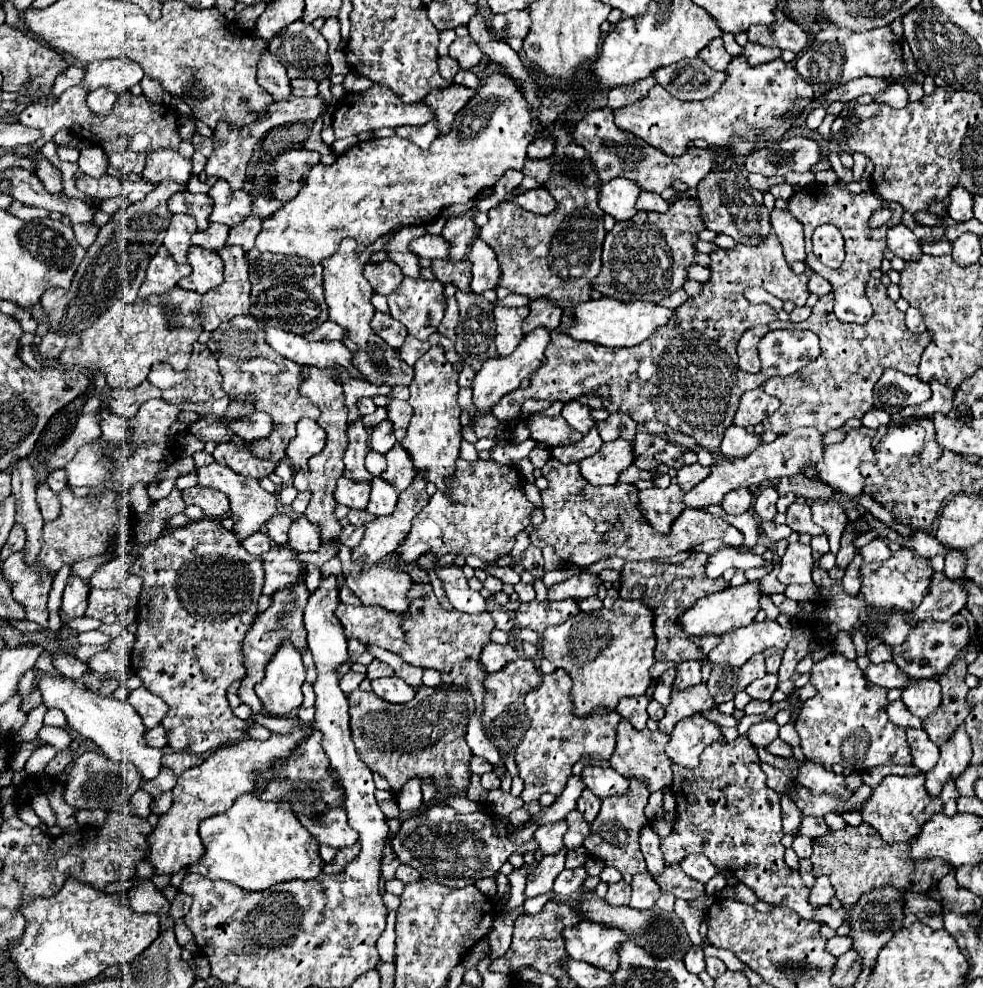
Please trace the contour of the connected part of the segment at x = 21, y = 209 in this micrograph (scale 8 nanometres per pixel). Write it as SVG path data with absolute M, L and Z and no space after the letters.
M13 201L13 203L9 205L7 213L15 215L15 217L19 217L19 219L23 219L23 221L31 221L31 219L35 219L35 217L45 217L45 215L41 215L39 209L31 209L31 207L27 207L27 205L19 203L19 201Z

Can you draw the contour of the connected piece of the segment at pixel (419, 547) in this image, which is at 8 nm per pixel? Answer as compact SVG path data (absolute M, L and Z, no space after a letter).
M459 459L457 471L447 485L453 487L451 493L445 495L437 491L429 499L429 505L413 519L411 533L395 553L399 563L413 563L427 551L437 555L475 555L481 561L495 561L507 555L515 545L515 535L531 525L535 505L523 495L523 479L513 465L499 465L483 459L467 463Z

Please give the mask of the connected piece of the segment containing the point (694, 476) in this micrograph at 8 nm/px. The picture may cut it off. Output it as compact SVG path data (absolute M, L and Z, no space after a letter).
M699 463L695 465L683 465L679 471L677 471L677 485L681 487L683 493L691 491L699 481L703 481L705 477L709 477L711 469L709 467L703 467Z

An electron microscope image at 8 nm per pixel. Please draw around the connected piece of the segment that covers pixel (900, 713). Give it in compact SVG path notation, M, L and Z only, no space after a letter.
M901 699L889 703L887 715L889 715L889 721L895 723L895 725L899 725L899 727L905 727L905 729L907 729L907 727L921 727L921 719L919 719L919 717L913 717L913 715L905 709L905 705L903 705Z

